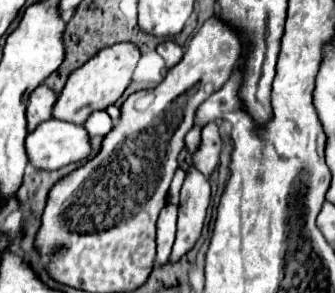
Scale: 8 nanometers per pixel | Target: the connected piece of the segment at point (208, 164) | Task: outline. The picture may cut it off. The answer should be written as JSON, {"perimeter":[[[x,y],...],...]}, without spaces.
{"perimeter":[[[206,124],[202,130],[202,144],[200,144],[200,152],[196,152],[194,164],[196,168],[200,168],[200,172],[204,176],[210,176],[218,164],[220,164],[220,134],[218,134],[218,126],[216,124]]]}

